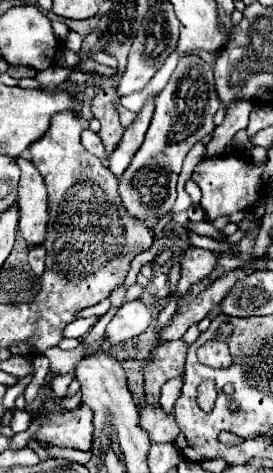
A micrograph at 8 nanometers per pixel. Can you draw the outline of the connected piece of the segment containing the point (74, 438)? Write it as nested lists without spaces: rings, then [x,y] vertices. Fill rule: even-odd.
[[[81,405],[75,411],[51,413],[37,417],[39,427],[31,437],[41,447],[73,447],[79,451],[91,451],[91,435],[93,435],[93,411]]]

